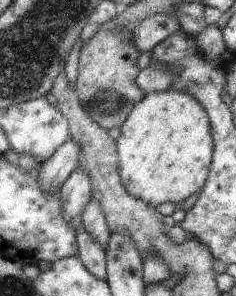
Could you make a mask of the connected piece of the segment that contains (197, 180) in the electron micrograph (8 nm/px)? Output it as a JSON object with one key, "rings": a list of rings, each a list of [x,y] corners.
{"rings":[[[168,89],[145,95],[130,110],[120,126],[120,136],[115,140],[118,152],[119,176],[123,188],[136,199],[156,208],[160,203],[181,203],[196,195],[207,180],[213,158],[213,139],[208,116],[202,106],[189,93]]]}

